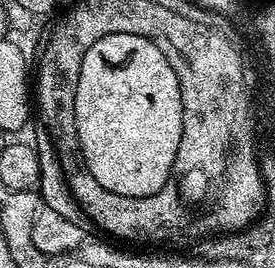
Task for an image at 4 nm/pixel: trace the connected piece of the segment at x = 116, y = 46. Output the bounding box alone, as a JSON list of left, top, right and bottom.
[76,33,181,197]

